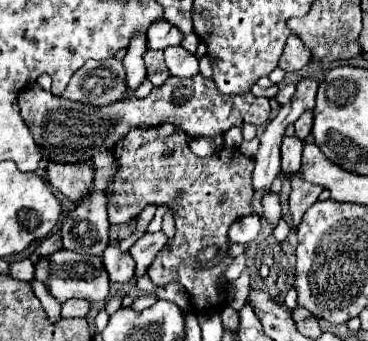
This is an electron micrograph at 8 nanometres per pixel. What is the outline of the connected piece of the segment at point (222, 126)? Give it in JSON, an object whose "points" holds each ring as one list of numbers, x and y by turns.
{"points":[[195,75,191,79,169,77,163,87,155,87,145,99,127,97,125,101,117,101,109,107,91,107,67,101,41,89,37,83,31,83,19,93,19,109,23,121,29,125,35,137,43,159,59,163,89,163,93,155,113,147,133,127,155,127,161,123,173,123,189,137,215,137,217,133,225,133,231,127,241,127,243,123,253,123,261,127,269,121,271,115,267,97,255,97,253,93,221,95,217,93,217,85,213,83,213,79,205,79,203,75]]}

